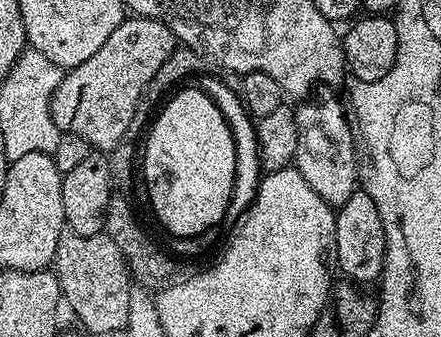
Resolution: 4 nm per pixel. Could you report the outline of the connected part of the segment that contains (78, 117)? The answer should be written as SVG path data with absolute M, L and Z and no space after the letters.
M127 16L104 40L104 48L96 56L84 60L75 70L63 73L50 101L50 115L59 131L84 136L95 151L109 152L131 133L134 113L142 93L176 49L173 32L154 18Z

